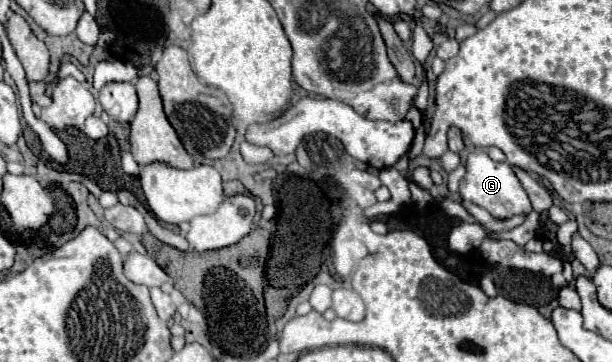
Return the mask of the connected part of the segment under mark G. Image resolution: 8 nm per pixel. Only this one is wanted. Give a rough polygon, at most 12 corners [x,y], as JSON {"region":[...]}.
{"region":[[469,154],[463,200],[495,218],[533,210],[507,162]]}

